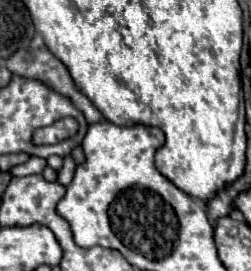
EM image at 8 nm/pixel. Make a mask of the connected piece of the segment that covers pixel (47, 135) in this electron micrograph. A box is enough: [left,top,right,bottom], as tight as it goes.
[32,118,77,145]

